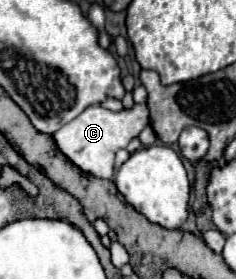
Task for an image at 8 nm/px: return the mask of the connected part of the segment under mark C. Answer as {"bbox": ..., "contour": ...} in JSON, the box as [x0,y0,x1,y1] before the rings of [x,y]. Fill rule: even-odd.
{"bbox":[54,104,149,178],"contour":[[[96,104],[86,108],[68,124],[64,124],[54,134],[54,142],[60,148],[60,152],[66,158],[70,158],[82,172],[92,174],[96,178],[112,178],[116,152],[120,148],[126,148],[149,124],[149,110],[146,104],[134,104],[130,110],[122,108],[120,112],[112,112]]]}

